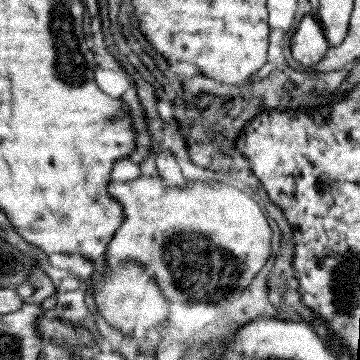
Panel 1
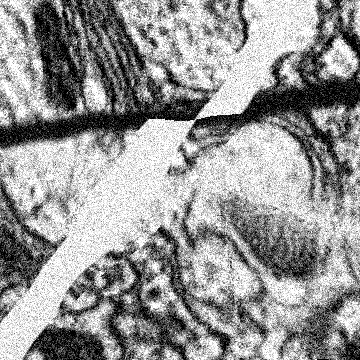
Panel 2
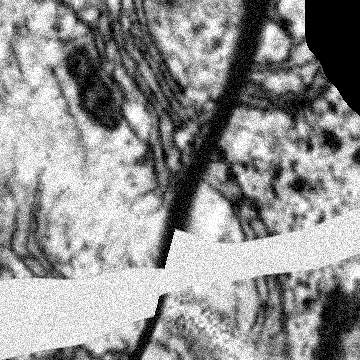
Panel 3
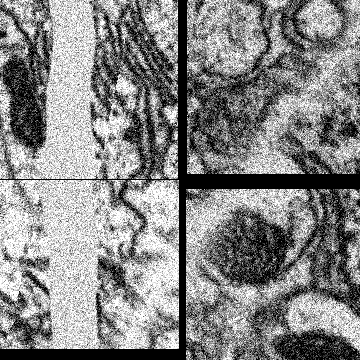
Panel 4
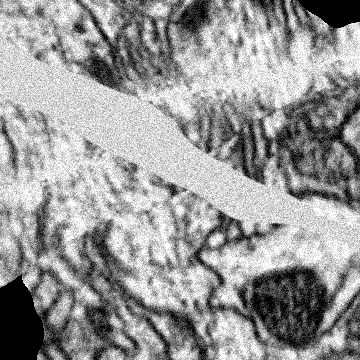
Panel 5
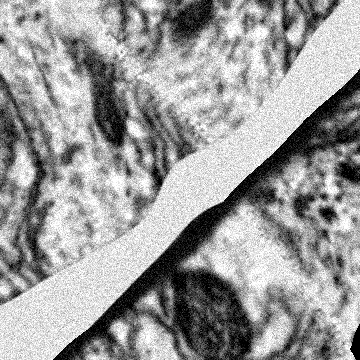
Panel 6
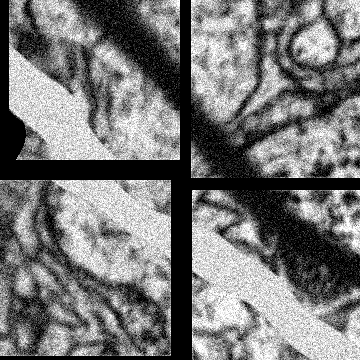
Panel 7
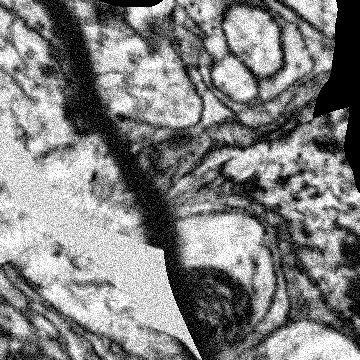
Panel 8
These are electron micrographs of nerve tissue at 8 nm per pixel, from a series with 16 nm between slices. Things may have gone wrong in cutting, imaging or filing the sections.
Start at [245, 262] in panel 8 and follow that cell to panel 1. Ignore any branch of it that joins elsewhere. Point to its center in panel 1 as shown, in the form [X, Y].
[209, 245]

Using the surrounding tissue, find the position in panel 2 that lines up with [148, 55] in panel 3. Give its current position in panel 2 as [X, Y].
[109, 29]

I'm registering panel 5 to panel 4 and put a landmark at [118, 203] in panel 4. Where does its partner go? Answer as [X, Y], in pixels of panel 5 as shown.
[196, 262]

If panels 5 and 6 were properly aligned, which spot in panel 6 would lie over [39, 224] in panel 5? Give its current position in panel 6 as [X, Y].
[31, 199]

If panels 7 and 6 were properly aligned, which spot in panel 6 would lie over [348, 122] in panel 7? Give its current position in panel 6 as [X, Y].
[331, 165]

